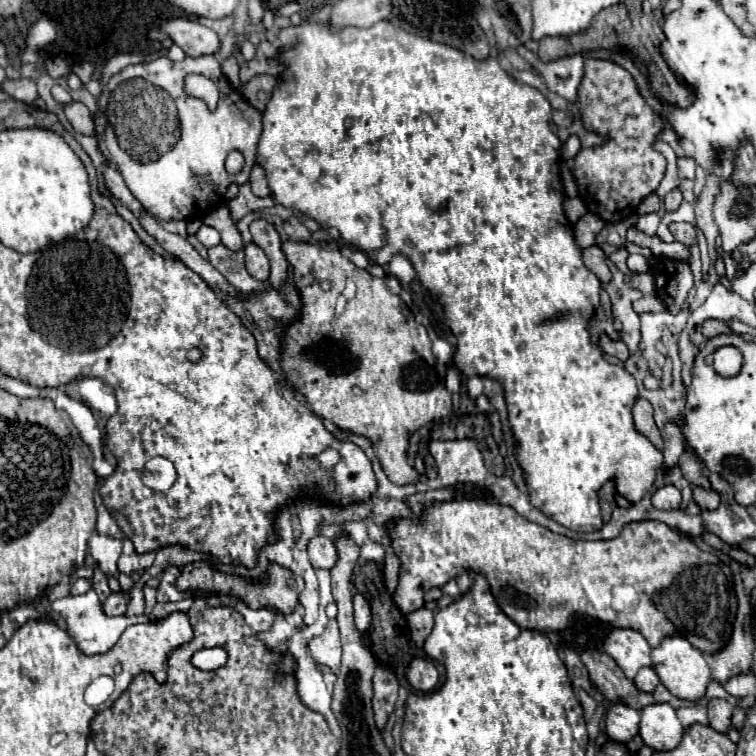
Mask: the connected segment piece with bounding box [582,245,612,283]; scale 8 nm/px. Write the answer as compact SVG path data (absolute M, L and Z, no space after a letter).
M592 245L592 247L586 247L582 251L582 257L584 257L584 263L588 269L592 269L592 273L596 273L596 277L602 281L602 283L608 283L610 281L610 269L606 265L606 255L604 251L598 247L598 245Z

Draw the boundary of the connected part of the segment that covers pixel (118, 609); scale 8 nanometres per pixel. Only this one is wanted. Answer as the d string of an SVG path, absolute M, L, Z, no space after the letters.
M110 593L110 597L102 603L102 609L106 615L114 617L114 615L124 615L126 613L126 593Z

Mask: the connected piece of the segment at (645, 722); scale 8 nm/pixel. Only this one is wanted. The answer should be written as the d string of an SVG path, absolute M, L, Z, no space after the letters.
M652 703L640 709L640 737L652 749L674 749L684 727L670 703Z

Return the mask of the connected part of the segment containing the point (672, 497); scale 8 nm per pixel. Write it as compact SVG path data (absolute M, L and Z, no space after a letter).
M664 485L664 487L656 489L656 493L652 495L652 505L656 509L664 509L664 511L680 509L680 501L682 501L682 495L674 485Z

